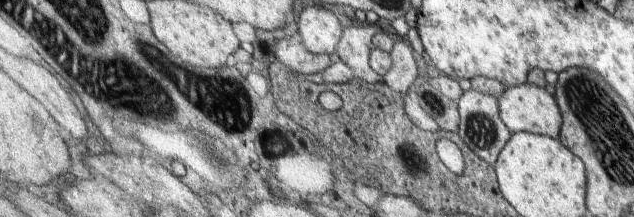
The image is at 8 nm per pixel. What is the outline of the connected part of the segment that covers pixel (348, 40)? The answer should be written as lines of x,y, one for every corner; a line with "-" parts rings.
356,25
345,28
344,37
338,43
337,54
351,68
354,77
370,83
384,82
384,77
372,69
370,57
374,51
376,26

